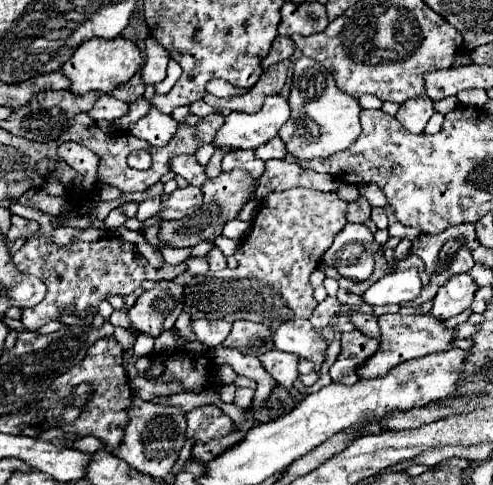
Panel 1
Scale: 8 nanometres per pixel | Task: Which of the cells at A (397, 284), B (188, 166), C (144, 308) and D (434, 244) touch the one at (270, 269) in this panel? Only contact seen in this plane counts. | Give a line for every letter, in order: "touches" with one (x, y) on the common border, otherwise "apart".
A: apart
B: apart
C: touches (181, 298)
D: apart

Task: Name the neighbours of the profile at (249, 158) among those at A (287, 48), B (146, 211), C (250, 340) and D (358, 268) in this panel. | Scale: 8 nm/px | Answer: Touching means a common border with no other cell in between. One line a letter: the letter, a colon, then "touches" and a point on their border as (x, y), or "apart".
A: apart
B: apart
C: apart
D: apart

